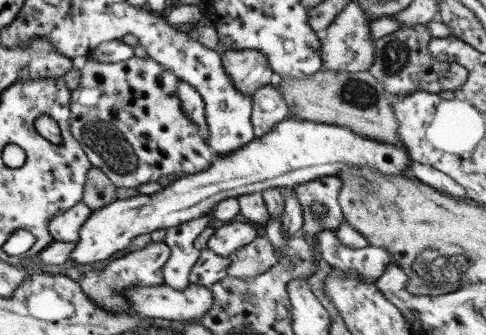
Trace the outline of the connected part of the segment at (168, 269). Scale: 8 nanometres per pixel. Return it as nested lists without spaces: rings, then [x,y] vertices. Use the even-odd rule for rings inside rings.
[[[213,209],[181,225],[167,229],[162,240],[170,250],[169,258],[162,267],[162,284],[173,290],[183,290],[188,286],[188,274],[200,251],[193,246],[193,241],[213,220]]]

